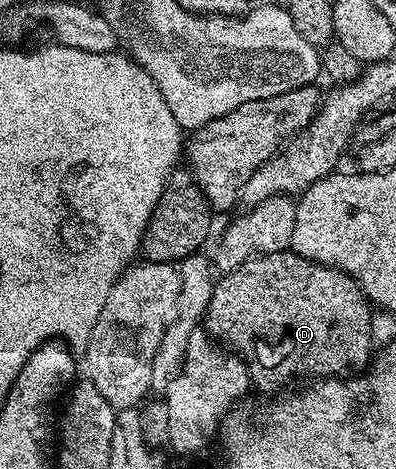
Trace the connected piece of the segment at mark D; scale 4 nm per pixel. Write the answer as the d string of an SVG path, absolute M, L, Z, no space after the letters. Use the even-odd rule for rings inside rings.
M286 250L256 256L254 260L243 262L243 266L234 272L224 273L214 283L209 309L203 317L203 328L226 349L240 354L254 365L257 363L258 368L252 369L251 380L256 387L258 384L265 388L268 384L289 384L296 376L348 378L364 373L371 362L369 350L374 347L371 340L373 313L363 290L346 272Z

